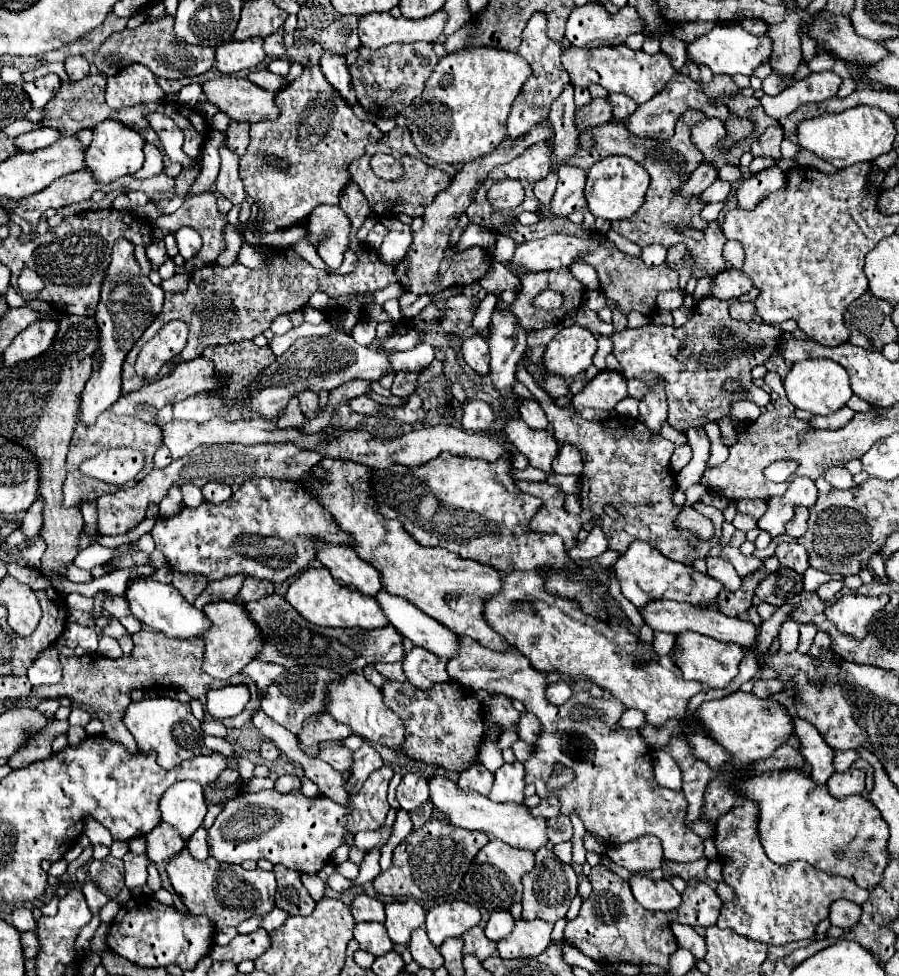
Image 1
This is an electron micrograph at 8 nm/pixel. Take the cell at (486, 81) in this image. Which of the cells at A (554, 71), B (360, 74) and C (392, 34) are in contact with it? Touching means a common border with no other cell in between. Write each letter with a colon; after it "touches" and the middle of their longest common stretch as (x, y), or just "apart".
A: touches (519, 89)
B: touches (422, 88)
C: apart

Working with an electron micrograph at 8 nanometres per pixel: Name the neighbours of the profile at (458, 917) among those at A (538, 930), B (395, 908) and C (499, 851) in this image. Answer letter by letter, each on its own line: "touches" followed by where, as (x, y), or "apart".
A: apart
B: touches (424, 916)
C: touches (472, 904)

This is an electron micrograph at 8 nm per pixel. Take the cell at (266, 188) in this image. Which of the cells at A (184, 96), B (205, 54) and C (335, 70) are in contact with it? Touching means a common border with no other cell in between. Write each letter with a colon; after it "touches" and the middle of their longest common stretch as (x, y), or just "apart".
A: apart
B: apart
C: touches (333, 86)

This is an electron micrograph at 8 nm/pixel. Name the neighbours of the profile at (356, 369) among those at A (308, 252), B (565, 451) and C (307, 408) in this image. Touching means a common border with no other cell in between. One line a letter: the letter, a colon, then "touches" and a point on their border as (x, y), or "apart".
A: apart
B: apart
C: touches (309, 390)

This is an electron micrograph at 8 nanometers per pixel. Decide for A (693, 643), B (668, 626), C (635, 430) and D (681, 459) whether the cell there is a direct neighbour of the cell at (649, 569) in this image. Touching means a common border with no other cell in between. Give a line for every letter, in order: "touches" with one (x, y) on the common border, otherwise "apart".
A: apart
B: touches (668, 599)
C: touches (657, 550)
D: apart

